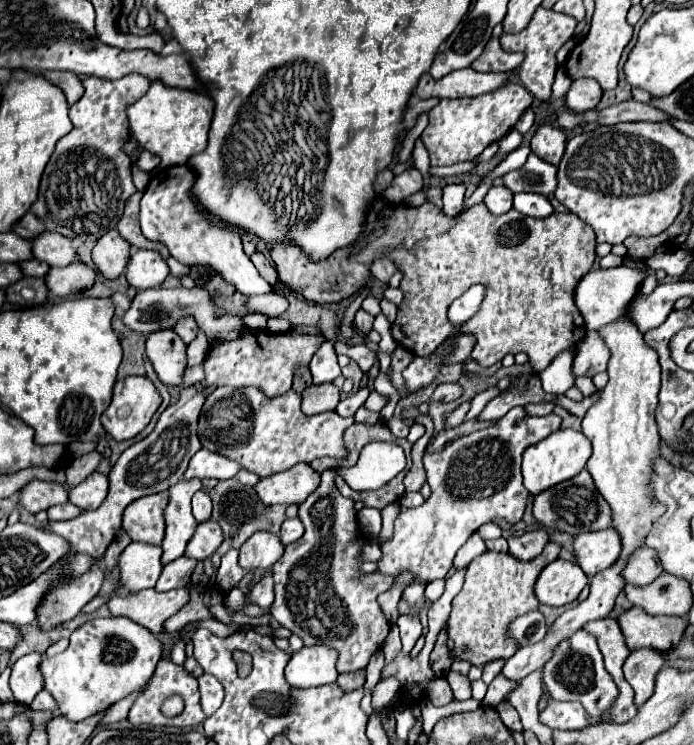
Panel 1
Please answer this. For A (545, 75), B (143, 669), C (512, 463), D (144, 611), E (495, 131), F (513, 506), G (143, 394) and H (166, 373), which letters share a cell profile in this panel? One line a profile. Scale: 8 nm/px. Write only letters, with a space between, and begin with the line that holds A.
A
B
C F
D
E
G
H

